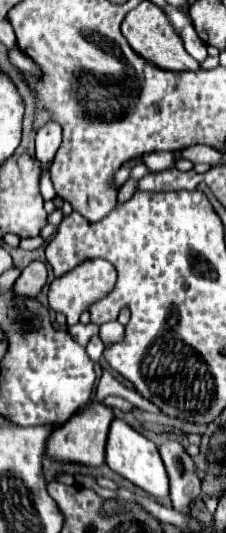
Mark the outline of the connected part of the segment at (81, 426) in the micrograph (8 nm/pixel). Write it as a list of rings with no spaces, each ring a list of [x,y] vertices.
[[[98,403],[90,406],[91,411],[83,411],[83,413],[75,413],[73,417],[69,417],[69,421],[59,427],[57,431],[51,433],[49,441],[47,441],[47,453],[53,459],[59,461],[75,461],[75,463],[83,463],[83,465],[101,465],[105,461],[105,445],[107,445],[107,433],[109,427],[115,419],[113,409]]]

